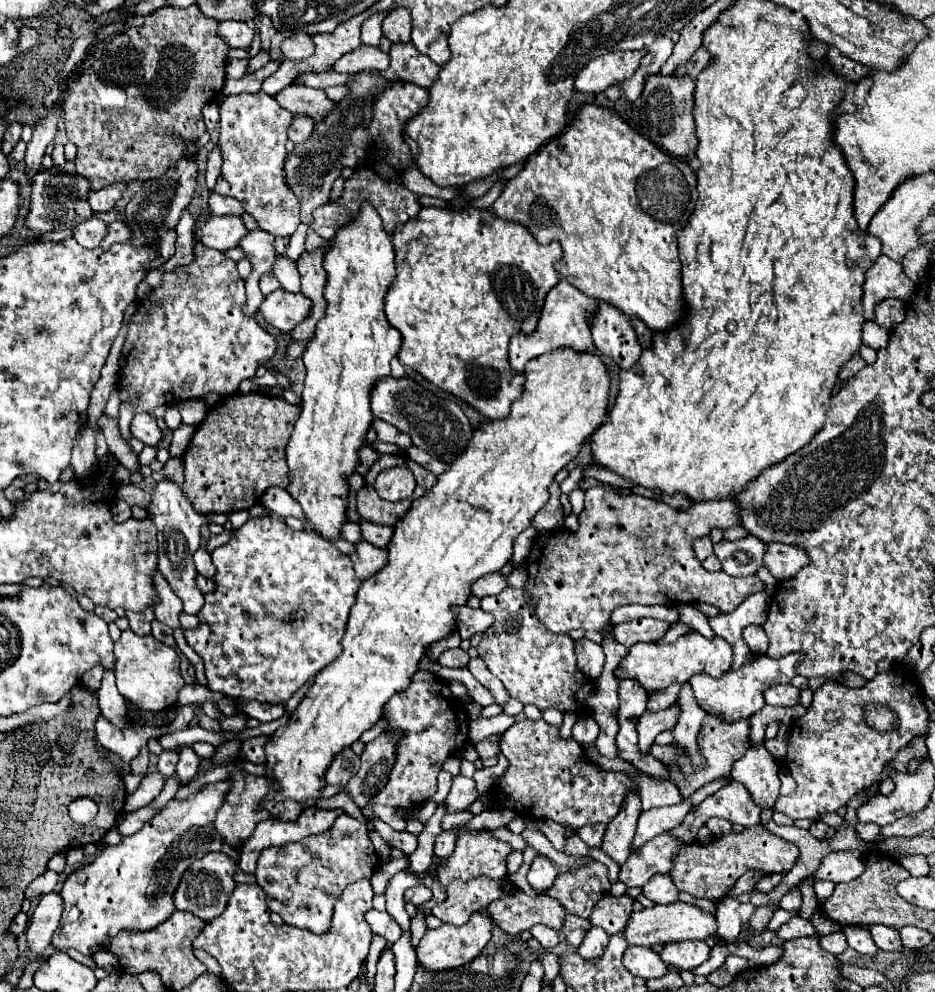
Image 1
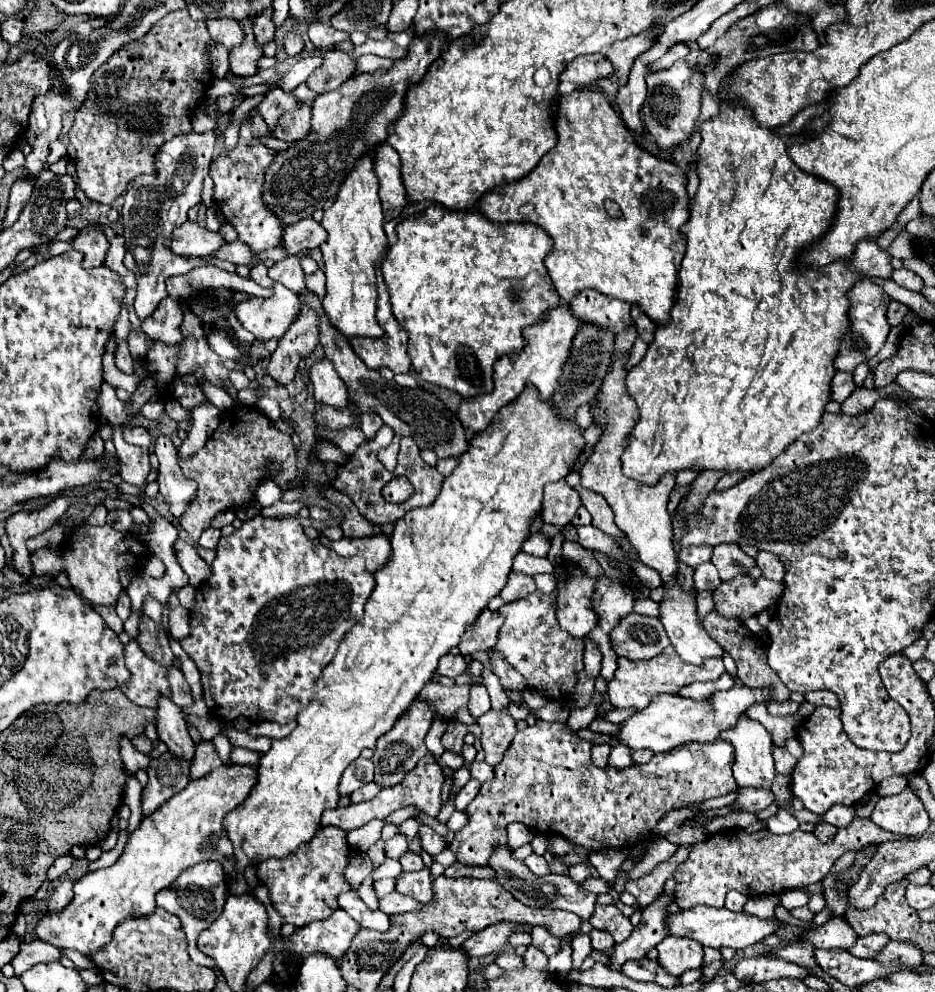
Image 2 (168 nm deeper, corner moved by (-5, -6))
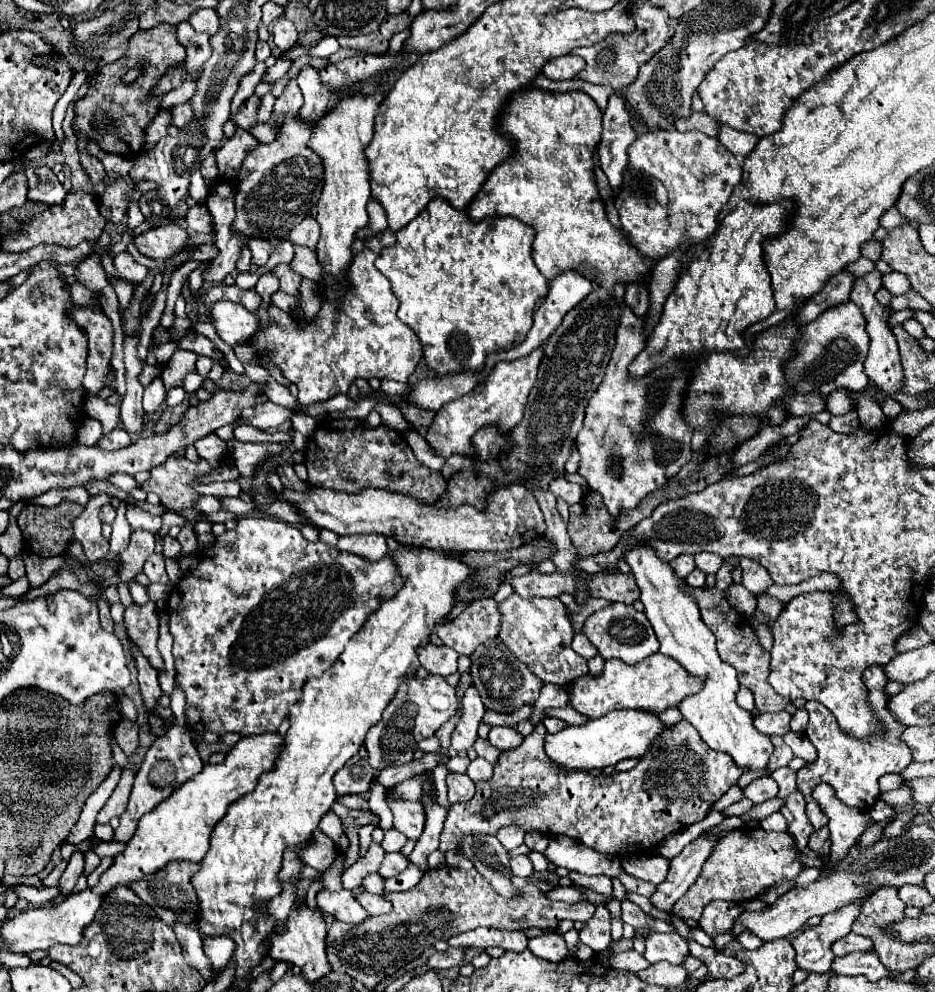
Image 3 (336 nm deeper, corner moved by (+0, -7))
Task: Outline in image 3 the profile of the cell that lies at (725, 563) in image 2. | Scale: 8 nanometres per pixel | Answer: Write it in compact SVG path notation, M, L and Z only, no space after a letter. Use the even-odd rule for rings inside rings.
M697 553L695 565L697 565L697 569L701 569L705 573L717 573L723 565L723 557L719 557L715 553Z

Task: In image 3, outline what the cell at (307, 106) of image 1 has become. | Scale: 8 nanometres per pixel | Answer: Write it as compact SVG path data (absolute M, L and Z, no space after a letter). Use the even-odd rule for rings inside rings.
M251 95L251 97L243 103L241 111L231 117L231 121L233 121L235 125L239 125L239 127L243 127L243 129L249 131L251 127L257 125L257 113L259 113L259 97L257 97L257 95Z

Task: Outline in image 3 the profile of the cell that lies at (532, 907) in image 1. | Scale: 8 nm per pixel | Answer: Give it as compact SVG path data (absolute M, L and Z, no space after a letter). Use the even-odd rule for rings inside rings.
M449 947L447 951L435 951L431 957L429 957L429 961L427 961L427 965L431 967L431 969L451 969L451 967L455 967L455 965L459 965L459 963L463 963L463 959L465 959L465 953L467 953L467 947Z

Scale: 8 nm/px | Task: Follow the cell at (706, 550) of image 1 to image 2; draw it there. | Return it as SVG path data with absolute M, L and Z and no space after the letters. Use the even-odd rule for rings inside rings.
M700 544L700 546L690 546L690 548L684 548L680 550L680 560L690 566L690 568L696 568L698 564L702 562L710 562L710 556L712 556L712 548L706 546L706 544Z

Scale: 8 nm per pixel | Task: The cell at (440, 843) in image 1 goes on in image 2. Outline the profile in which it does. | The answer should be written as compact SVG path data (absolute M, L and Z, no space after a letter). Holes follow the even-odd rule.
M420 826L420 828L418 828L418 836L420 836L420 842L422 842L422 848L424 848L430 856L436 856L436 854L440 854L440 852L446 848L444 836L436 834L430 826Z

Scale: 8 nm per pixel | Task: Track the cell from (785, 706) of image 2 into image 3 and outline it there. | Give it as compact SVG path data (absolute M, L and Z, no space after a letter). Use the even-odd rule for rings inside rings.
M787 711L777 713L763 713L755 717L755 727L765 735L785 735L789 731L791 715Z

